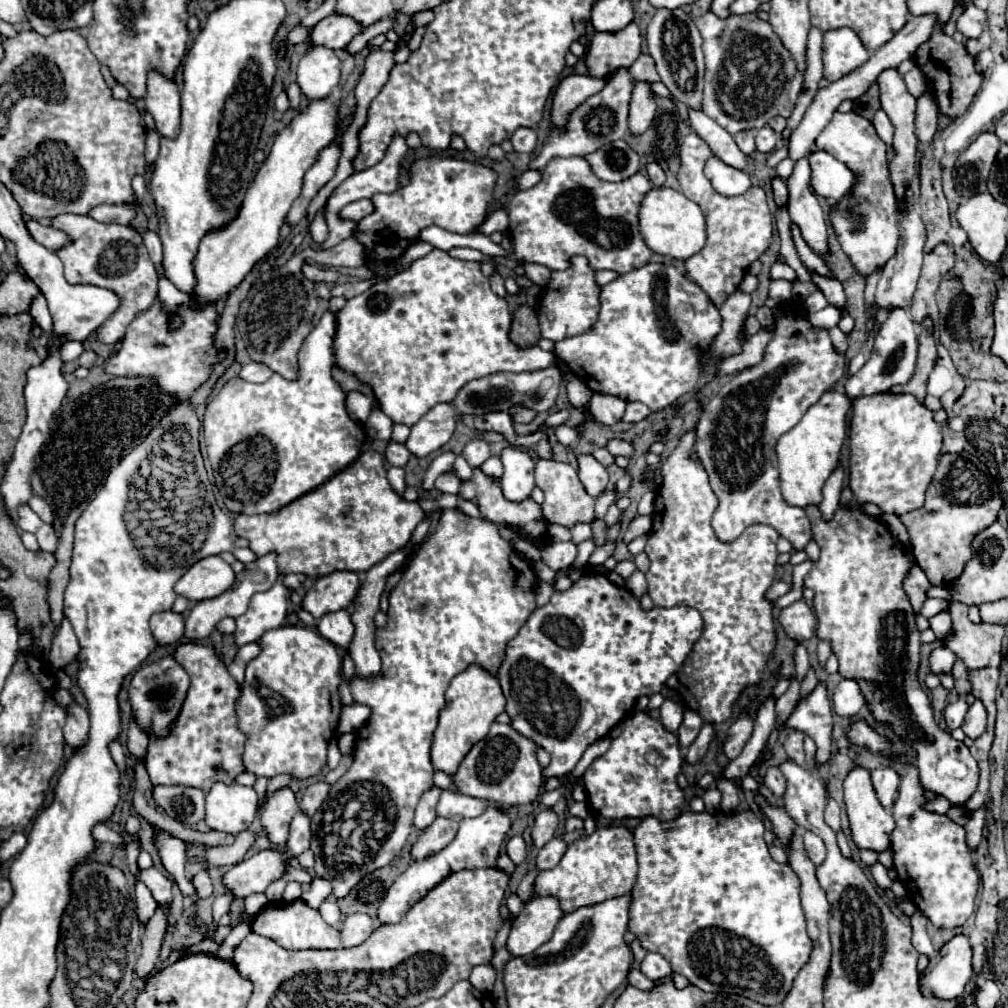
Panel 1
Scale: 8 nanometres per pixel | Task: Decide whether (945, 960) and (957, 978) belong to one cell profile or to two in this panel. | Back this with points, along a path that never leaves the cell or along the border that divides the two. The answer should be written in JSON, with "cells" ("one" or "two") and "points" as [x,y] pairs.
{"cells":"one","points":[[951,968]]}

